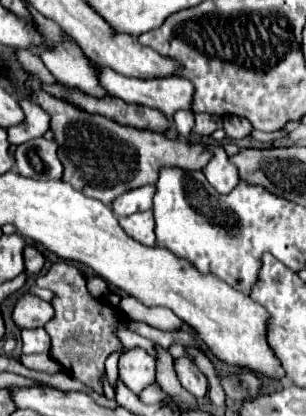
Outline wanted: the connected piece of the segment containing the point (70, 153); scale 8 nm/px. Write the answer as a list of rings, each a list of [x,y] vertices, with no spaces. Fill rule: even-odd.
[[[34,88],[28,98],[42,106],[50,114],[50,130],[58,144],[58,158],[62,160],[62,180],[70,182],[84,196],[102,200],[106,206],[132,188],[156,184],[162,168],[202,170],[210,154],[200,144],[186,144],[170,140],[164,134],[140,130],[132,126],[120,126],[106,116],[88,114],[86,110],[70,104],[64,98],[56,98],[42,88]]]

